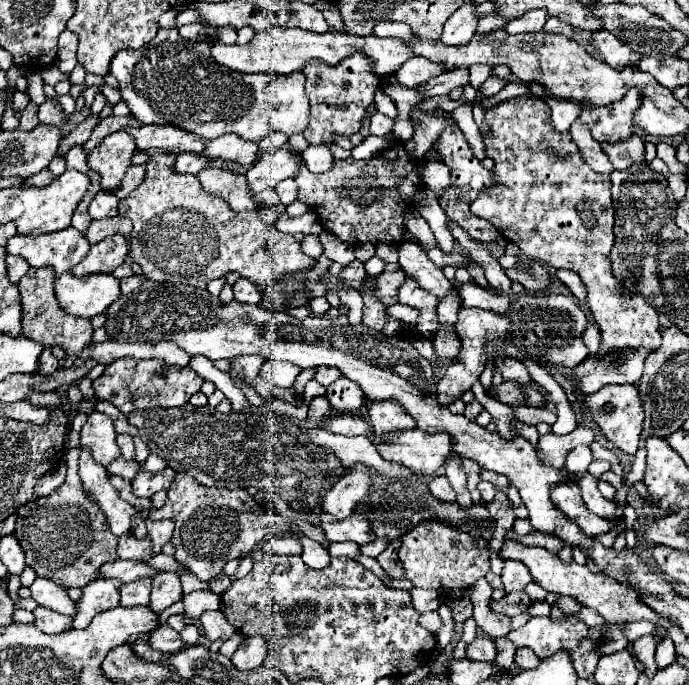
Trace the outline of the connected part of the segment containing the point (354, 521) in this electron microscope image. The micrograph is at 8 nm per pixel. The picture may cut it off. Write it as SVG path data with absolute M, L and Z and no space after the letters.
M322 513L320 527L330 541L354 541L358 545L364 545L364 543L370 543L376 539L368 531L368 521L356 513L344 521L336 521L336 519L332 519L332 515Z

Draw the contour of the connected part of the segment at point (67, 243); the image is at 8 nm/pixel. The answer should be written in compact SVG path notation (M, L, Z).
M68 227L64 231L46 233L40 237L14 235L8 239L6 251L26 259L30 267L50 267L54 269L56 277L60 277L64 271L70 271L88 255L90 245L80 231Z

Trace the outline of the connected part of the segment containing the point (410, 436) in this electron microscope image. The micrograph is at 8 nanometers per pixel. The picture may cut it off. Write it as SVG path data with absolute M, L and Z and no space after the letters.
M420 429L388 435L388 443L376 443L386 461L408 467L412 475L438 475L440 463L450 457L452 441L448 433L426 433Z

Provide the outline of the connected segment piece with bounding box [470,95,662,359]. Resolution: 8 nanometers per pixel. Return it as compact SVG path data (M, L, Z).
M516 97L506 103L488 109L484 115L484 123L488 125L488 133L480 131L484 137L484 153L494 159L494 175L496 183L484 193L480 193L470 211L486 221L490 221L504 239L516 243L520 251L528 257L540 259L556 269L570 269L582 277L582 283L588 287L588 307L594 315L594 321L600 329L602 341L596 353L598 359L610 353L622 353L626 349L646 349L648 353L656 351L662 345L662 337L658 333L658 313L648 307L644 297L630 295L618 279L608 275L608 253L614 245L614 211L612 211L612 195L610 195L610 179L608 175L594 173L590 165L578 155L578 147L572 141L570 131L558 133L550 121L550 107L542 99L532 97Z

